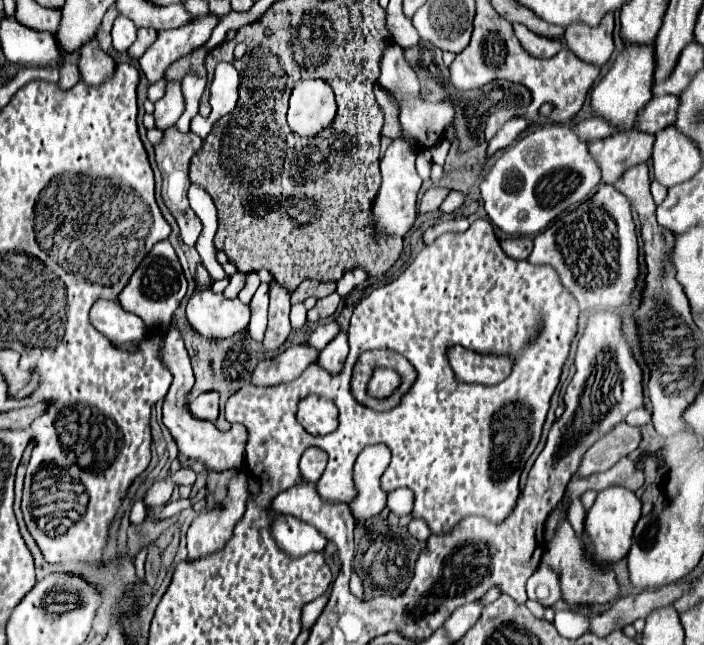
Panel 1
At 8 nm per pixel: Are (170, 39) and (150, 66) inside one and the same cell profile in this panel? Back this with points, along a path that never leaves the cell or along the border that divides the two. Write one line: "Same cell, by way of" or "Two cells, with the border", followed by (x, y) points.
Same cell, by way of (167, 48), (153, 55)

